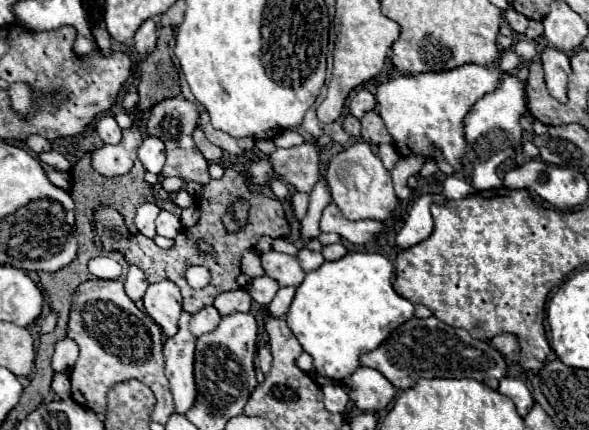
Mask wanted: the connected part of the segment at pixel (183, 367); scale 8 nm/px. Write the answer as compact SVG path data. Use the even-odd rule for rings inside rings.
M182 312L178 320L178 334L164 342L166 376L170 380L170 392L174 394L178 414L186 414L198 396L194 382L194 336L188 330L190 318L190 312Z

